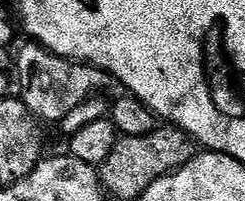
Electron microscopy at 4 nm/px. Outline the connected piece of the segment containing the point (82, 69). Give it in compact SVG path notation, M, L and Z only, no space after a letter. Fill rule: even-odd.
M26 43L26 46L16 53L16 69L17 65L16 89L20 94L20 100L42 123L62 122L64 115L68 115L68 111L80 107L80 103L84 103L84 99L88 99L92 94L101 94L102 88L112 81L109 73L96 69L92 65L83 65L80 61L64 59L37 43Z

